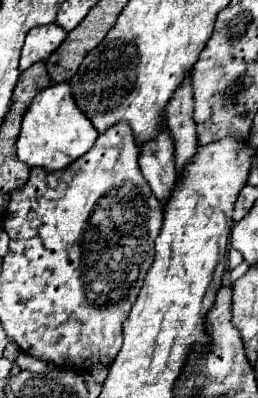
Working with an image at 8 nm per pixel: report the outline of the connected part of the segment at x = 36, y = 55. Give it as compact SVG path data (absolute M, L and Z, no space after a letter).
M49 24L49 26L39 26L35 30L31 30L25 38L23 50L21 50L21 62L19 68L27 70L31 64L47 60L49 54L63 42L63 38L67 36L67 32L57 26L57 24Z

